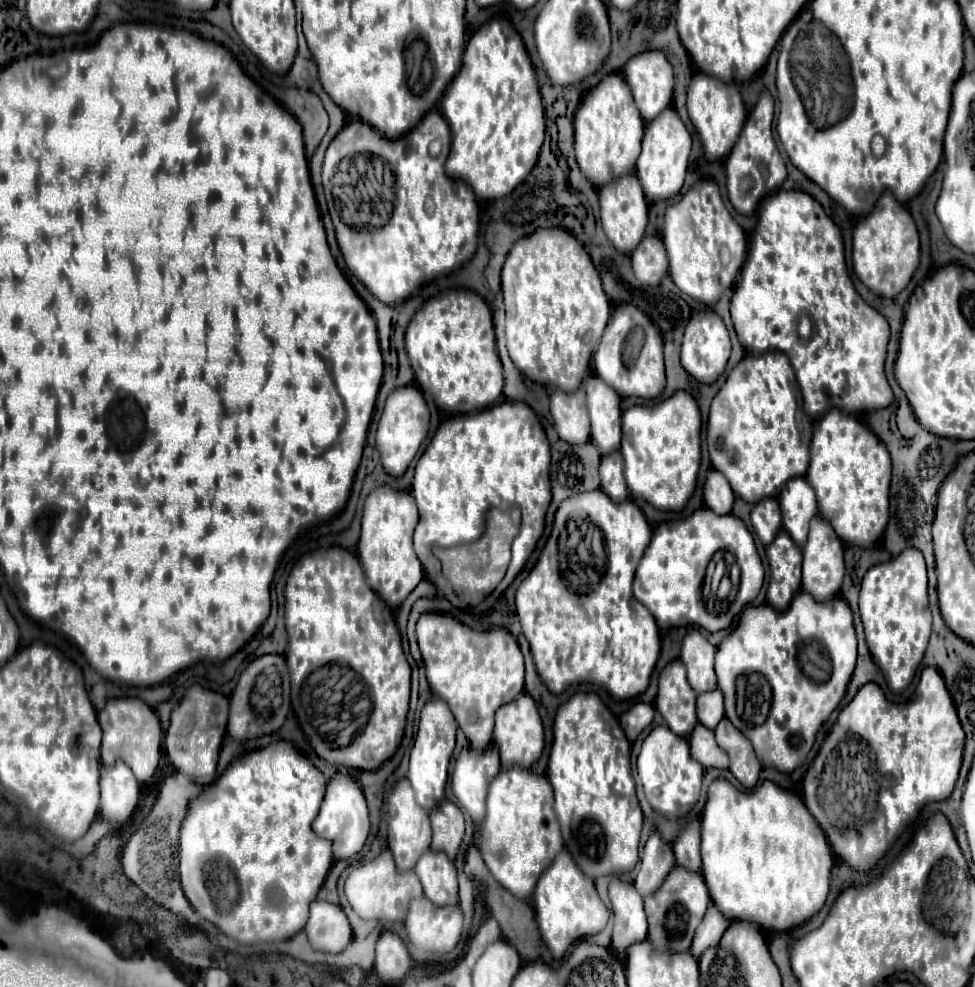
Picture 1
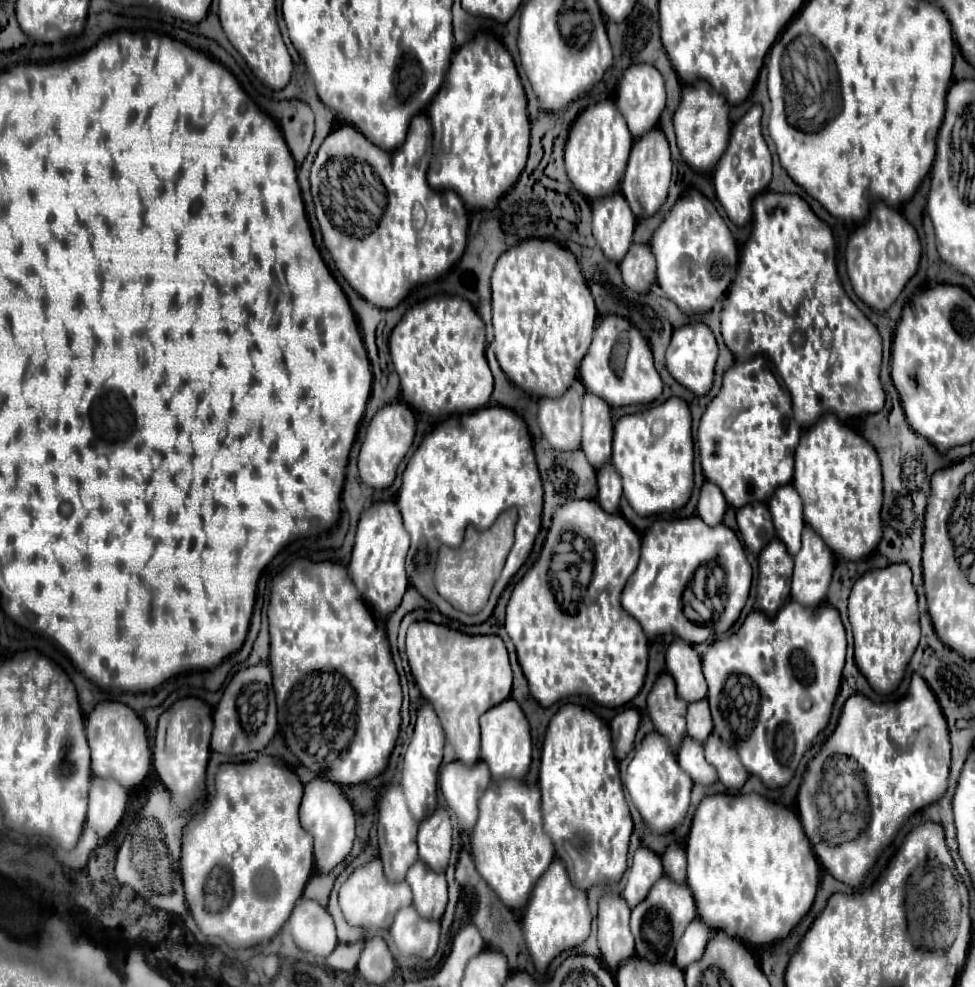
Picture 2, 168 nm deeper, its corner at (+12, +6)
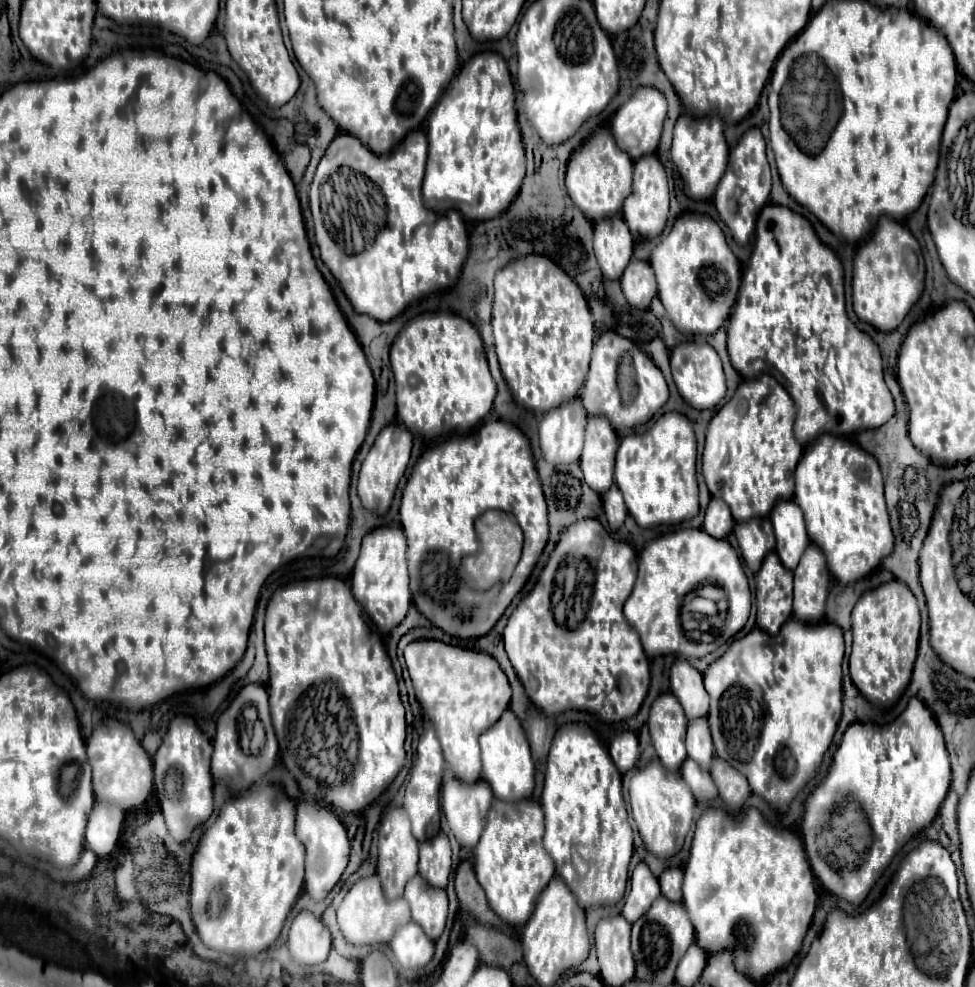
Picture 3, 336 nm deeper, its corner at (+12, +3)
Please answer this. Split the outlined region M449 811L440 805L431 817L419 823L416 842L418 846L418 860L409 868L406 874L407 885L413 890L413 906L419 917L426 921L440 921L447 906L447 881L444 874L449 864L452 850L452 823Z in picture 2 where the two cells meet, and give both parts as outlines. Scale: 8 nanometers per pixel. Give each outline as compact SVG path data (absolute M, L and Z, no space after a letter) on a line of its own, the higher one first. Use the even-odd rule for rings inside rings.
M440 805L431 817L419 823L416 842L418 859L435 872L444 872L452 850L452 823L449 811Z
M420 859L406 874L407 885L413 890L413 906L426 921L440 921L447 906L447 881L444 872L435 872Z

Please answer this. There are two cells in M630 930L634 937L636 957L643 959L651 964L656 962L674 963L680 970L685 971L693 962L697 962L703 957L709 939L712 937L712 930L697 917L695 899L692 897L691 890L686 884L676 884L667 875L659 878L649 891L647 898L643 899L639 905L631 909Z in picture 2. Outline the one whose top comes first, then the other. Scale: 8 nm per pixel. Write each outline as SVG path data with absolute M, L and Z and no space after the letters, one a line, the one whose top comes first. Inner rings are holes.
M667 875L659 878L647 898L631 909L630 930L634 937L636 957L651 964L674 963L679 939L695 917L697 917L695 899L687 885L676 884Z
M695 917L679 939L674 964L685 971L690 964L701 959L712 935L712 930Z

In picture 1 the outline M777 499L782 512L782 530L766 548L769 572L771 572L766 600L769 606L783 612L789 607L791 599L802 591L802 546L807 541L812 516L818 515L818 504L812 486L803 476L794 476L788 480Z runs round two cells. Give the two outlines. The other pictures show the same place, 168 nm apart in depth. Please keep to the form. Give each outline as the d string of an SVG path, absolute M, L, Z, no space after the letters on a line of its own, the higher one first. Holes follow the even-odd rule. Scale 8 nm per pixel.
M794 476L784 484L777 499L782 512L782 529L787 530L798 546L804 546L809 533L810 520L812 516L818 515L818 504L812 486L803 476Z
M782 529L767 545L766 553L771 572L766 600L769 606L783 612L791 599L802 591L802 546L798 546L787 530Z

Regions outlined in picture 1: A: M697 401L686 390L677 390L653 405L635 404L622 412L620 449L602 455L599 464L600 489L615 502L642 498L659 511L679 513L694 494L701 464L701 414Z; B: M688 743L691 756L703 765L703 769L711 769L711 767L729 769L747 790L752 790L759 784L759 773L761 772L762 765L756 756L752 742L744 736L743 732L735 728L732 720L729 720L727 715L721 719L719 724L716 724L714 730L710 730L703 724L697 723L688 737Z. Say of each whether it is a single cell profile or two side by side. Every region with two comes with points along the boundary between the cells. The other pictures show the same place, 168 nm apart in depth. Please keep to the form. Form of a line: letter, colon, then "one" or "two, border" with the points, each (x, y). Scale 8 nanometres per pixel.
A: two, border (620, 449), (623, 463), (622, 474), (631, 497)
B: two, border (714, 730), (716, 743), (728, 755), (728, 768)

